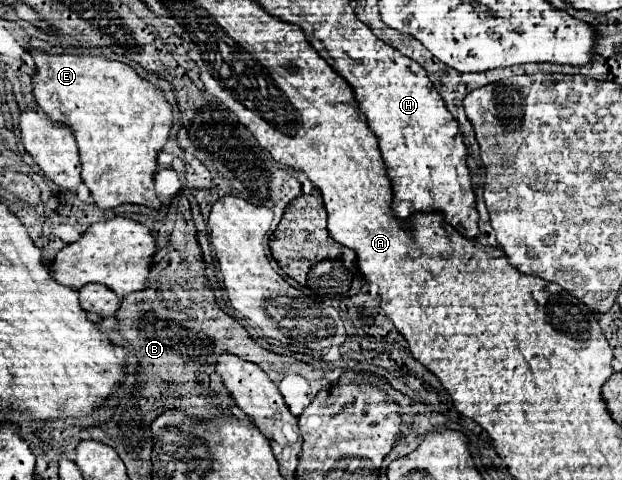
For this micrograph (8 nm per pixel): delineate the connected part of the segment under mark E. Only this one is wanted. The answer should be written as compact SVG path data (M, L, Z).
M33 51L33 59L37 63L33 95L53 123L63 123L73 131L83 165L81 177L89 187L97 207L115 209L123 203L135 203L149 209L161 209L161 201L155 195L153 173L157 169L157 153L165 145L173 123L173 111L163 93L157 91L149 81L143 81L129 65L119 61L85 55L47 55L41 51Z

